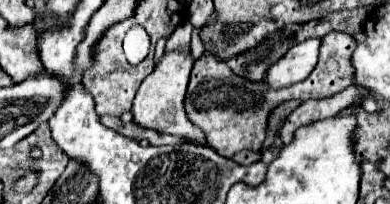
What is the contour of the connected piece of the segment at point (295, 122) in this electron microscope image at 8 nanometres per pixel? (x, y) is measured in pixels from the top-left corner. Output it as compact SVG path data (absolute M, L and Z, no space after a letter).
M348 86L346 90L342 90L330 98L310 98L306 102L302 102L284 122L282 132L280 132L282 142L290 144L294 138L294 132L298 128L314 124L318 120L332 118L334 114L338 114L338 110L344 110L346 106L350 106L360 94L362 94L362 90L358 90L356 86Z

